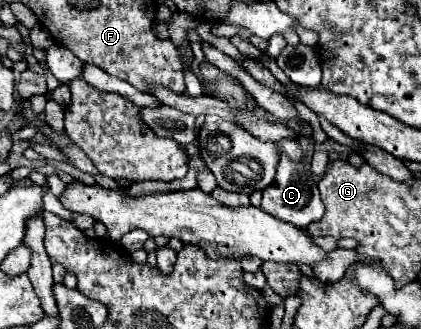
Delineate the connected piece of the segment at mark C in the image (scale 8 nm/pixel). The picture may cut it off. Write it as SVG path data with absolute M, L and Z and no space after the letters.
M282 155L280 163L278 163L278 169L276 169L274 183L264 189L260 209L264 209L266 213L274 215L280 221L288 221L288 223L296 225L298 229L306 229L312 221L322 219L324 205L320 201L318 187L316 187L316 181L314 181L314 175L312 175L310 167L306 163L298 163L298 161L288 159L286 155Z

